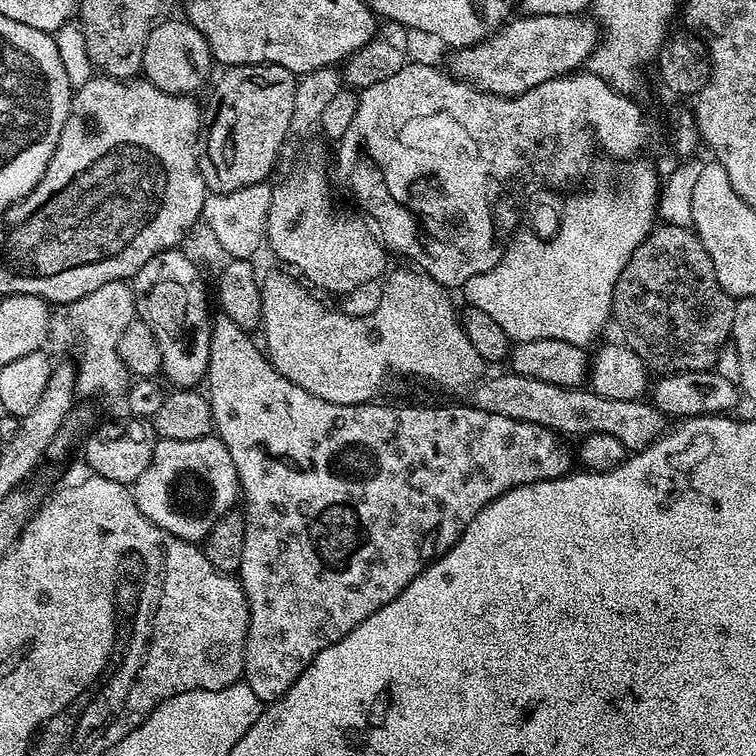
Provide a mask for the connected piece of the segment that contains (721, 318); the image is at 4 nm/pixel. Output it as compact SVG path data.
M661 225L653 229L649 233L647 239L635 248L634 254L631 255L626 267L623 268L622 274L616 279L615 286L612 289L612 318L617 322L621 341L624 346L633 350L634 354L638 354L642 358L644 364L655 370L658 374L675 375L677 372L705 372L713 369L717 364L718 354L724 344L727 345L731 337L734 310L736 309L735 299L731 298L727 292L718 284L716 274L714 272L714 264L703 243L699 240L697 234L690 228Z

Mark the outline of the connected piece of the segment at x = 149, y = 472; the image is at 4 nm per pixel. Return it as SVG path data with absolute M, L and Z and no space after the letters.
M215 435L190 442L157 439L150 466L142 470L132 488L142 515L180 540L203 542L214 522L233 511L238 500L236 467L226 446Z

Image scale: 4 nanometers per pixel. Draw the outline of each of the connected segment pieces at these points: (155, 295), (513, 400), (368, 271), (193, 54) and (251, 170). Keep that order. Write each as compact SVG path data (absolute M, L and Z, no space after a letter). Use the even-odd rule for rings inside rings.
M179 247L160 253L156 281L152 289L142 296L139 319L152 332L160 351L160 372L176 388L192 388L208 374L210 338L212 337L213 313L208 313L208 292L196 264L180 252Z
M489 375L481 379L471 389L471 392L473 391L471 407L486 410L490 414L502 414L506 418L522 422L534 422L538 426L546 426L552 432L560 433L564 438L610 434L613 438L618 438L618 442L622 442L622 446L632 454L641 452L660 439L670 424L669 417L644 398L639 400L606 398L584 386L563 388L550 382L538 382L538 378L507 375L492 377Z
M304 160L280 185L272 188L266 244L272 247L281 265L295 270L309 285L317 284L328 292L352 292L371 280L379 281L385 275L384 267L388 264L389 256L373 225L363 215L360 216L335 216L332 213L332 192L328 189L328 172L323 162Z
M176 19L164 20L158 26L154 26L154 30L150 30L150 38L146 38L146 54L142 54L142 76L143 79L150 81L154 86L158 86L158 90L162 90L166 94L187 96L196 94L196 91L203 86L208 71L214 68L214 61L212 52L208 49L206 38L202 38L202 34L198 34L198 30L193 24L188 23L187 19Z
M233 64L225 67L216 80L212 101L206 104L206 127L202 132L202 151L199 153L200 172L209 193L233 192L265 183L280 156L284 139L292 132L294 90L297 73L277 64Z

